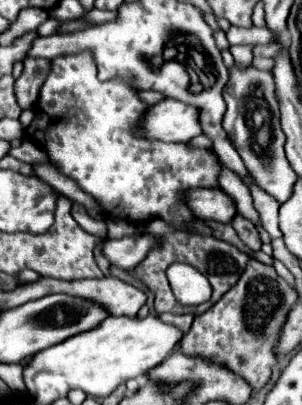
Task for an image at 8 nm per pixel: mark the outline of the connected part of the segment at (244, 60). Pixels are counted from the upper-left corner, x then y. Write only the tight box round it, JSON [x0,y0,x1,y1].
[230,46,252,68]

